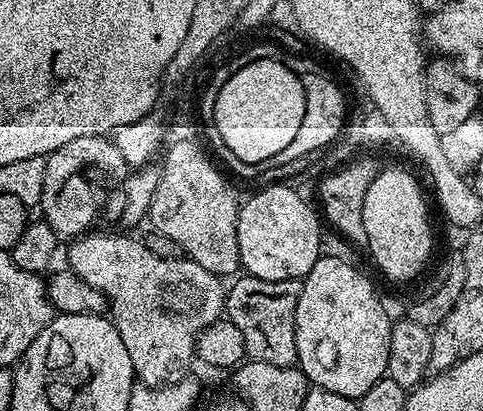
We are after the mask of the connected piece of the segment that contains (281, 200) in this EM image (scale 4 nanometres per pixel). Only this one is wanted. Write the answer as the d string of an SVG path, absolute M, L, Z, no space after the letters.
M277 182L261 189L260 192L253 193L248 200L244 199L240 203L237 218L237 250L242 271L246 275L261 278L265 282L302 281L303 277L309 274L309 270L313 270L320 257L321 216L314 207L311 209L301 196L298 191L287 188L283 182Z

